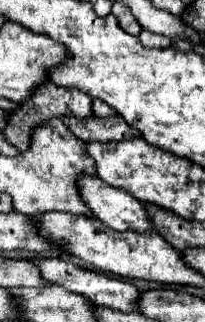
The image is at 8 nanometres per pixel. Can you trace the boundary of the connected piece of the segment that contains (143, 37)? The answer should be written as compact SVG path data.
M142 31L142 33L138 35L138 39L140 39L140 43L142 43L144 47L160 47L160 49L166 49L168 45L172 45L172 41L170 41L168 37L156 35L156 33L150 33L150 31Z

